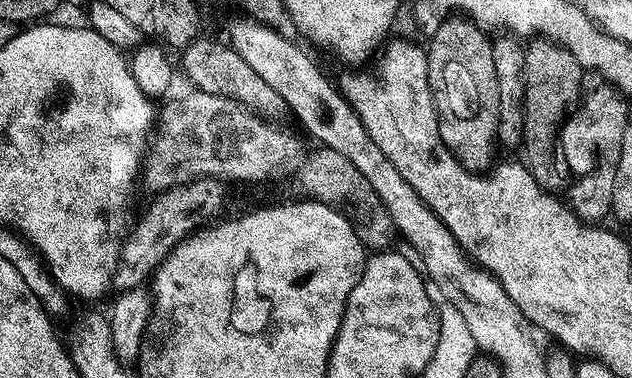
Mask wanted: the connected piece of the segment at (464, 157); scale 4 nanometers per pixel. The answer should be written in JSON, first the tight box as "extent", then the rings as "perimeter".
{"extent":[426,18,498,173],"perimeter":[[[447,18],[434,36],[429,37],[426,61],[430,97],[434,99],[434,109],[438,115],[438,133],[444,146],[470,172],[485,173],[495,163],[494,148],[496,149],[498,144],[498,95],[491,37],[469,18]]]}

